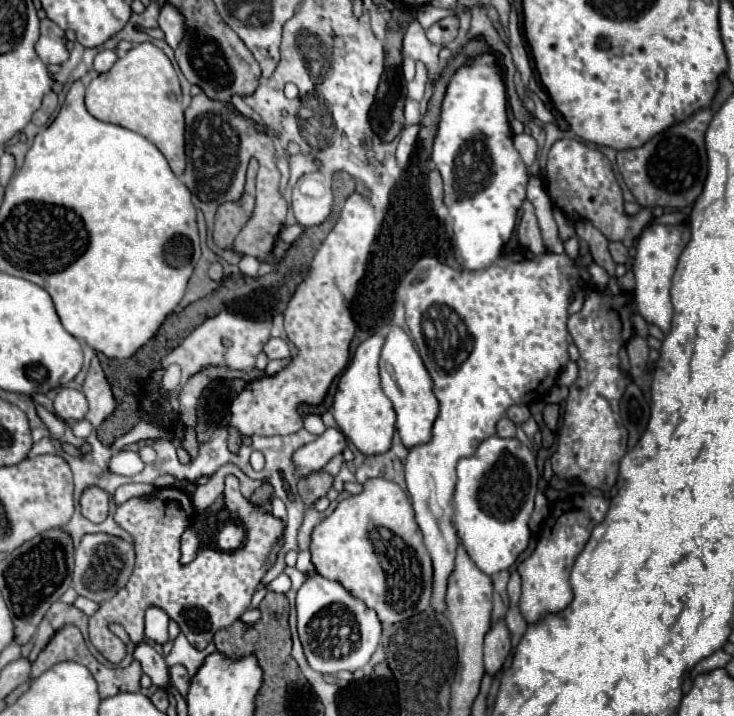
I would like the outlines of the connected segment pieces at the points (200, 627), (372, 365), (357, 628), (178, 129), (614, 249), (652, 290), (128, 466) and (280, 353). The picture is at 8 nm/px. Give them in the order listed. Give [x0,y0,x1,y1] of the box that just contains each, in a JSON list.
[[92,477,284,649],[332,333,396,455],[296,575,382,675],[86,41,186,175],[610,241,628,263],[634,225,690,333],[110,449,144,475],[264,339,290,359]]

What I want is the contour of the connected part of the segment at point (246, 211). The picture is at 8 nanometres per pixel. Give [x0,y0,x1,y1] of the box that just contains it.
[214,159,258,247]

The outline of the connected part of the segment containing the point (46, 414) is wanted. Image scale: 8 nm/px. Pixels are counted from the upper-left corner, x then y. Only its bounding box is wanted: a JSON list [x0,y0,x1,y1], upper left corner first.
[34,403,66,439]

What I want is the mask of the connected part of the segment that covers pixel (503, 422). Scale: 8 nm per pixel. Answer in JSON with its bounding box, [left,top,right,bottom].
[496,417,516,437]

